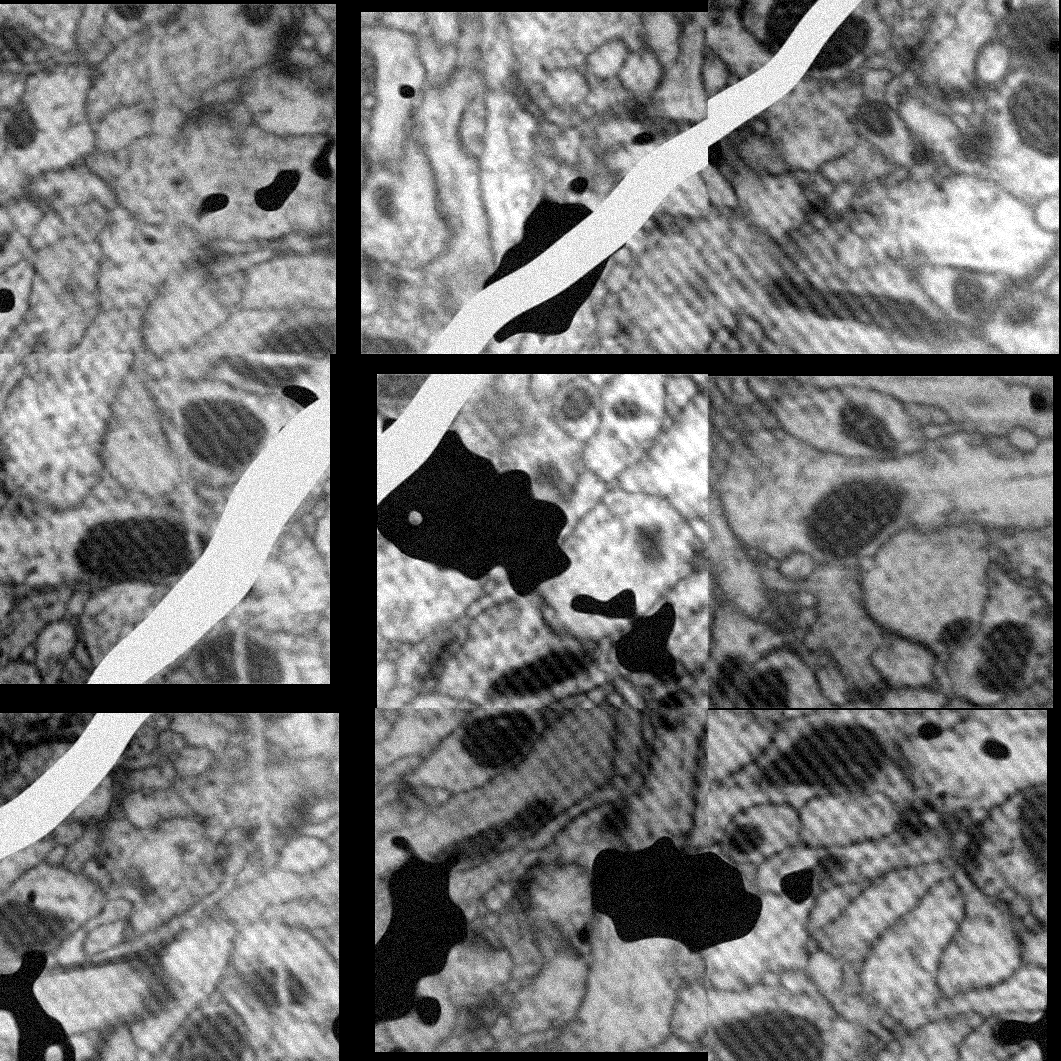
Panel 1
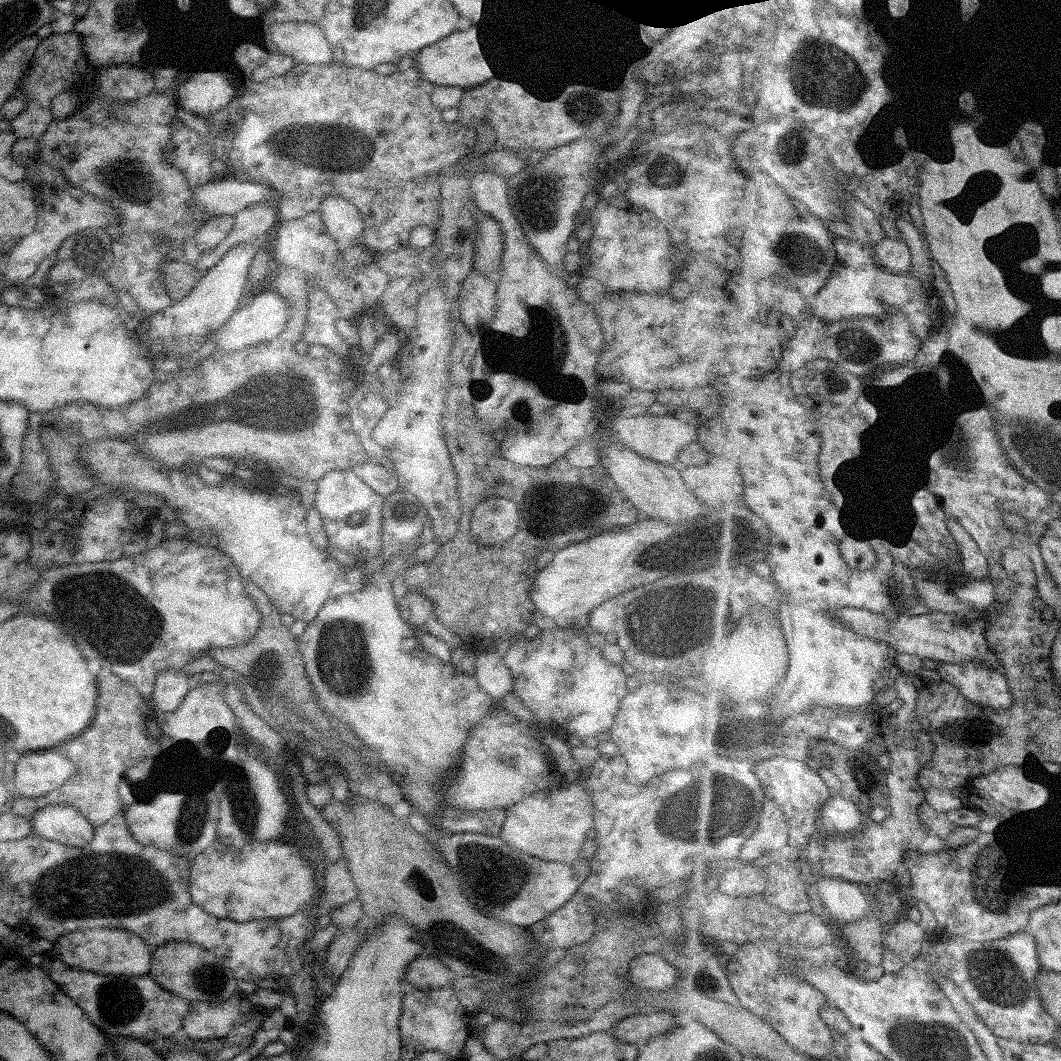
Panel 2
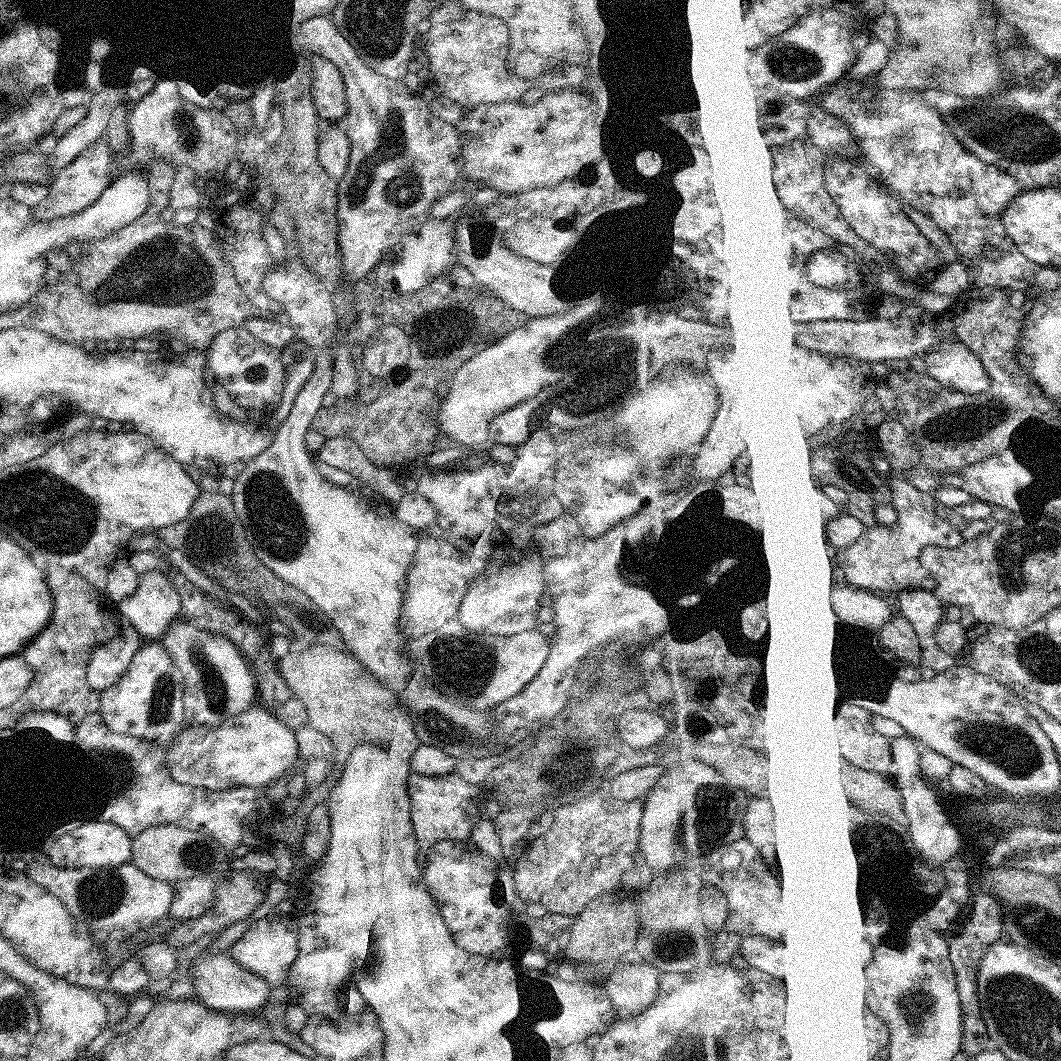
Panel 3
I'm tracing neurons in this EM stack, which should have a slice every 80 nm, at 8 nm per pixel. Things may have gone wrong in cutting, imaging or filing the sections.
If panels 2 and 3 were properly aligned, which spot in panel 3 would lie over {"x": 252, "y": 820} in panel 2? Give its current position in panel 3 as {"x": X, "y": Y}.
{"x": 217, "y": 688}

